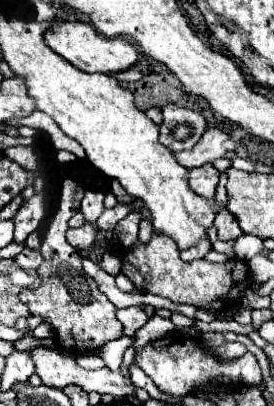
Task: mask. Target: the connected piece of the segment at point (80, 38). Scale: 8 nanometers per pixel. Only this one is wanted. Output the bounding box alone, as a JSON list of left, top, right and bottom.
[43,20,139,72]

